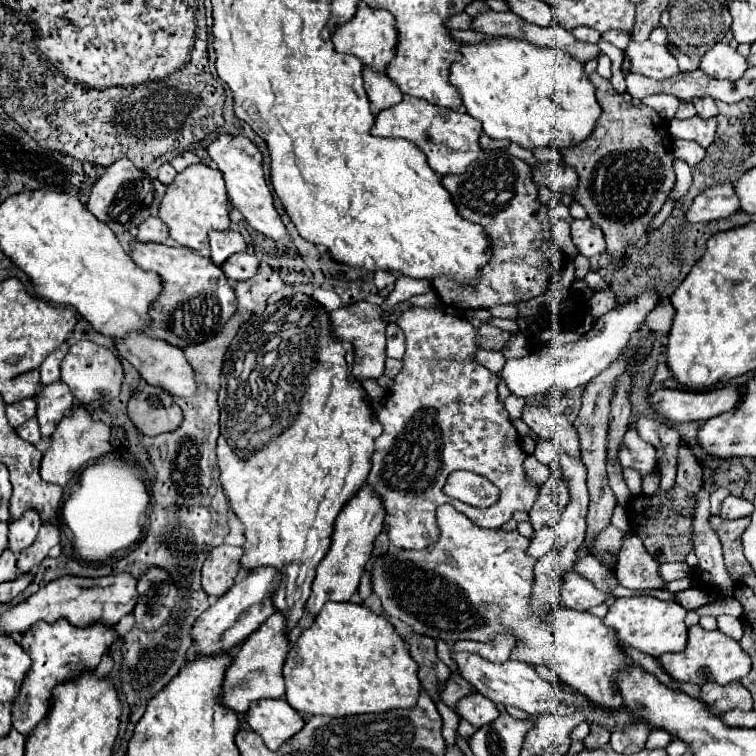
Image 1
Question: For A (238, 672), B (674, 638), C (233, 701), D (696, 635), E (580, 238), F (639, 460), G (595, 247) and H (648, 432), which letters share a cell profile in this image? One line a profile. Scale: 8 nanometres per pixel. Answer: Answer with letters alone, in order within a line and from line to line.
A C
B
D
E G
F
H

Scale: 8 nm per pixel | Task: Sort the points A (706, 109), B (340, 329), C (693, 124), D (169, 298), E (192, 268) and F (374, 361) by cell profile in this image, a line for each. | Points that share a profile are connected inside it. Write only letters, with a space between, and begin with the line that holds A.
A
B F
C
D E

